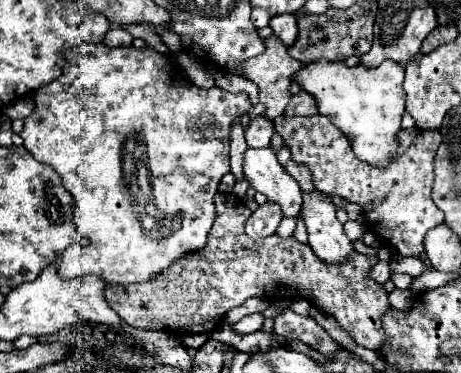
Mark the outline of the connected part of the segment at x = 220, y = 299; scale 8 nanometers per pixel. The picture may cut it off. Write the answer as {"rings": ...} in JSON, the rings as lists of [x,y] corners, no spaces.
{"rings":[[[218,192],[216,220],[208,234],[206,248],[186,254],[184,260],[178,260],[178,264],[172,264],[146,284],[130,284],[126,288],[106,286],[104,294],[110,308],[134,328],[210,334],[228,310],[240,306],[250,296],[260,296],[264,300],[308,298],[312,306],[336,318],[356,344],[380,352],[386,344],[382,318],[390,302],[382,284],[370,278],[370,268],[378,258],[354,252],[354,260],[350,260],[346,268],[330,268],[310,252],[308,244],[298,242],[294,236],[284,240],[274,234],[258,242],[248,238],[244,224],[250,214],[244,200],[234,198],[234,194]]]}

